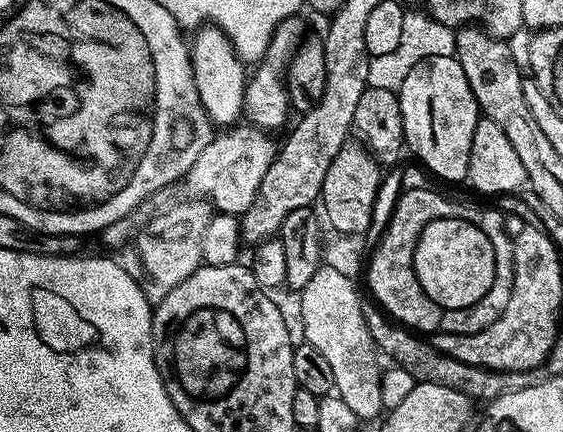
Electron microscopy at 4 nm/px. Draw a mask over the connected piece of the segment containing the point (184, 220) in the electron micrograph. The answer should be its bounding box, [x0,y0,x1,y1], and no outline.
[131,199,210,302]

